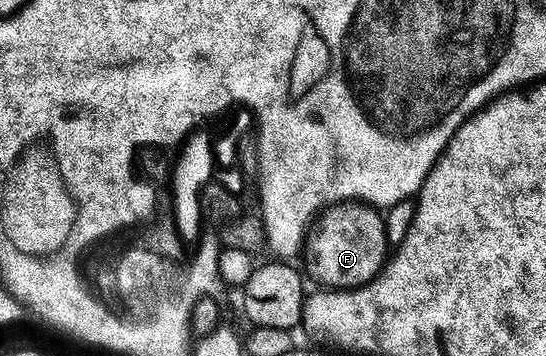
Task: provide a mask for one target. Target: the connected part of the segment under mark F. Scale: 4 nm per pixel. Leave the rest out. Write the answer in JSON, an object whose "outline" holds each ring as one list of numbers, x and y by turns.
{"outline":[[321,216,315,229,307,242,306,253,308,249,308,257,313,265,312,273,324,284,321,286,332,291,363,289,384,269,390,246,384,233,383,216,364,217,364,221,344,221,344,225]]}

